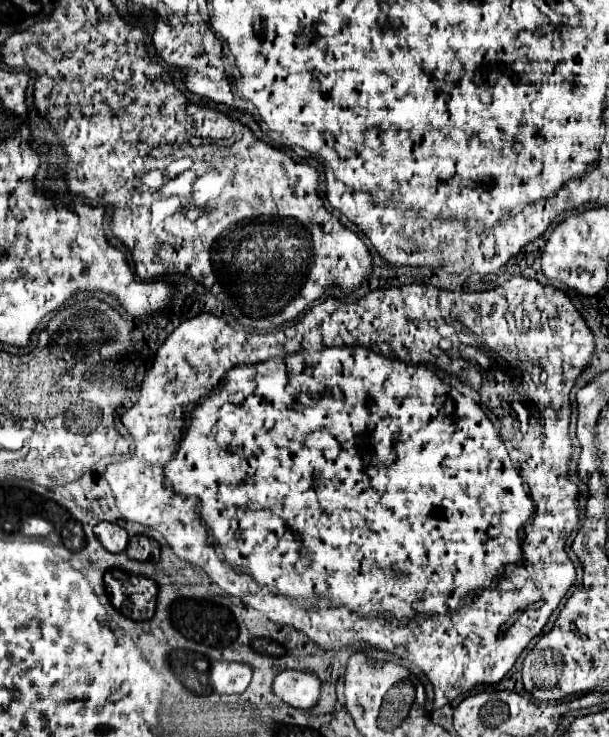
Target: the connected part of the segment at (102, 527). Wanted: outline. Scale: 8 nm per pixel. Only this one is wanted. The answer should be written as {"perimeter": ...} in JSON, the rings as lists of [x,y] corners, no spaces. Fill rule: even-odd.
{"perimeter":[[[102,521],[102,523],[98,523],[94,527],[94,533],[100,539],[100,543],[104,545],[104,549],[108,549],[110,553],[122,553],[126,549],[126,545],[128,545],[126,529],[122,529],[116,523]]]}

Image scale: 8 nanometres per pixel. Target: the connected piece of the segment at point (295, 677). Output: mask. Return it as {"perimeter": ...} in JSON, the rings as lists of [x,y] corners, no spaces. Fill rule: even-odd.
{"perimeter":[[[282,671],[274,679],[274,693],[288,705],[298,709],[310,709],[320,697],[320,679],[316,673]]]}

